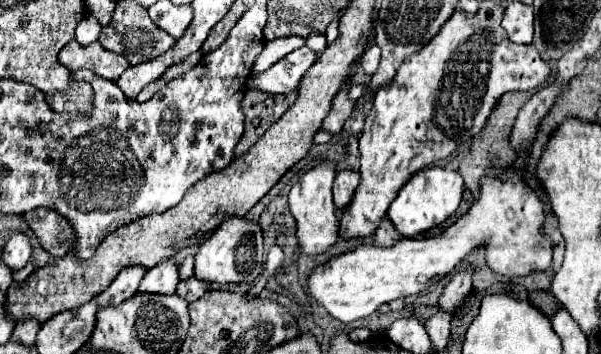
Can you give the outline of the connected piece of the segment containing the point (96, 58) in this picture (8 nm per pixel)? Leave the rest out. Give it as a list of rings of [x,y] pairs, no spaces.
[[[75,40],[65,44],[65,48],[59,52],[59,62],[69,70],[93,70],[97,76],[117,82],[119,76],[131,66],[123,56],[105,50],[99,42],[91,46],[81,46]]]

